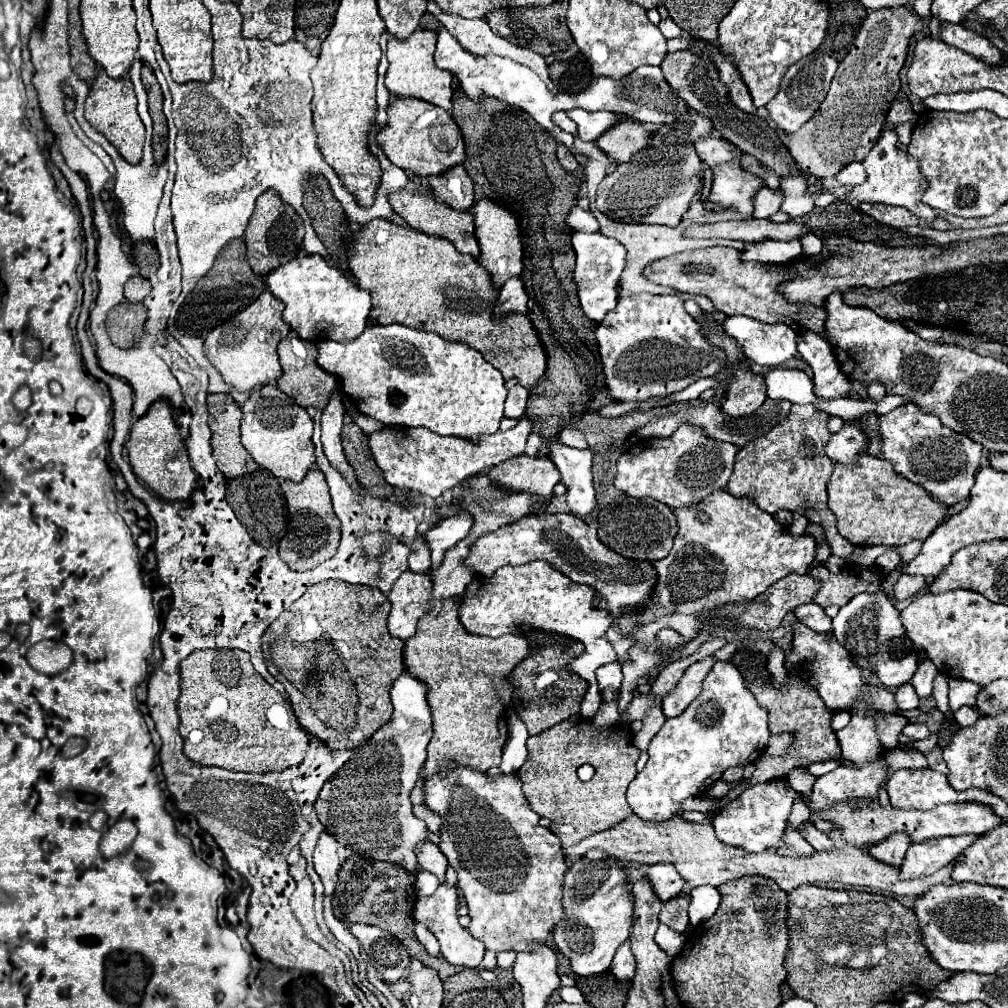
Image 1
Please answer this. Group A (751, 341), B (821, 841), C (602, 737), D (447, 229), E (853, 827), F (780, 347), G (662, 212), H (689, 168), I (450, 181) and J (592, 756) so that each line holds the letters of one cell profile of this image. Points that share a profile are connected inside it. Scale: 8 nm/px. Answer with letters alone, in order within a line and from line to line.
A F
B
C J
D
E
G H
I

